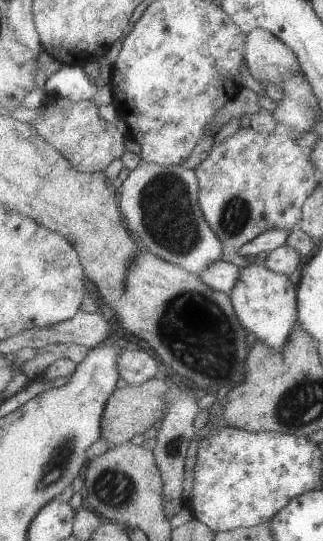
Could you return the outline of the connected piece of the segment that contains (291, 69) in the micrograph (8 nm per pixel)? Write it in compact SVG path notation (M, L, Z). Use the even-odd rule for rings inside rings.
M264 28L247 33L245 50L248 71L260 84L271 82L282 87L285 80L302 71L297 54Z

